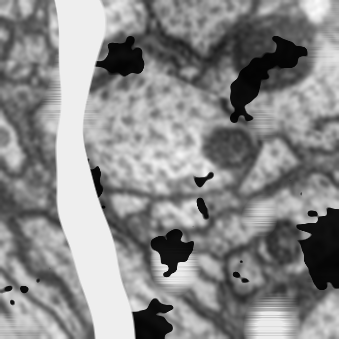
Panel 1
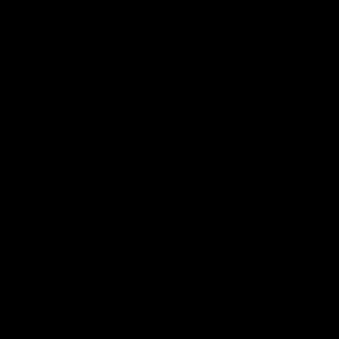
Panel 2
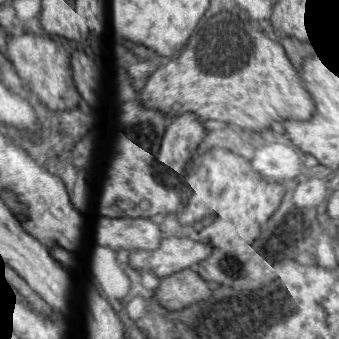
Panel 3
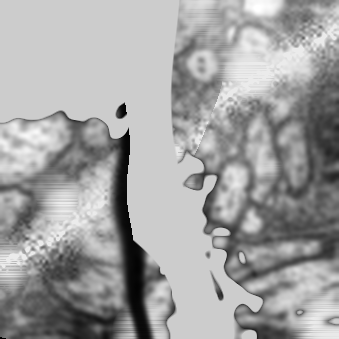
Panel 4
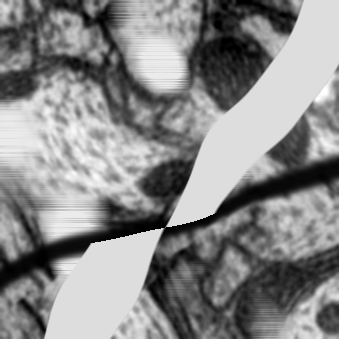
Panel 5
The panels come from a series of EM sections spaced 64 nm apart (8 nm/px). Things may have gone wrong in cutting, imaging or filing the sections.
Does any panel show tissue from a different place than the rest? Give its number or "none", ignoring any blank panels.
none

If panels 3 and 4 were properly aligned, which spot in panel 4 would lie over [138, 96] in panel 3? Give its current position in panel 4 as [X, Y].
[102, 152]

